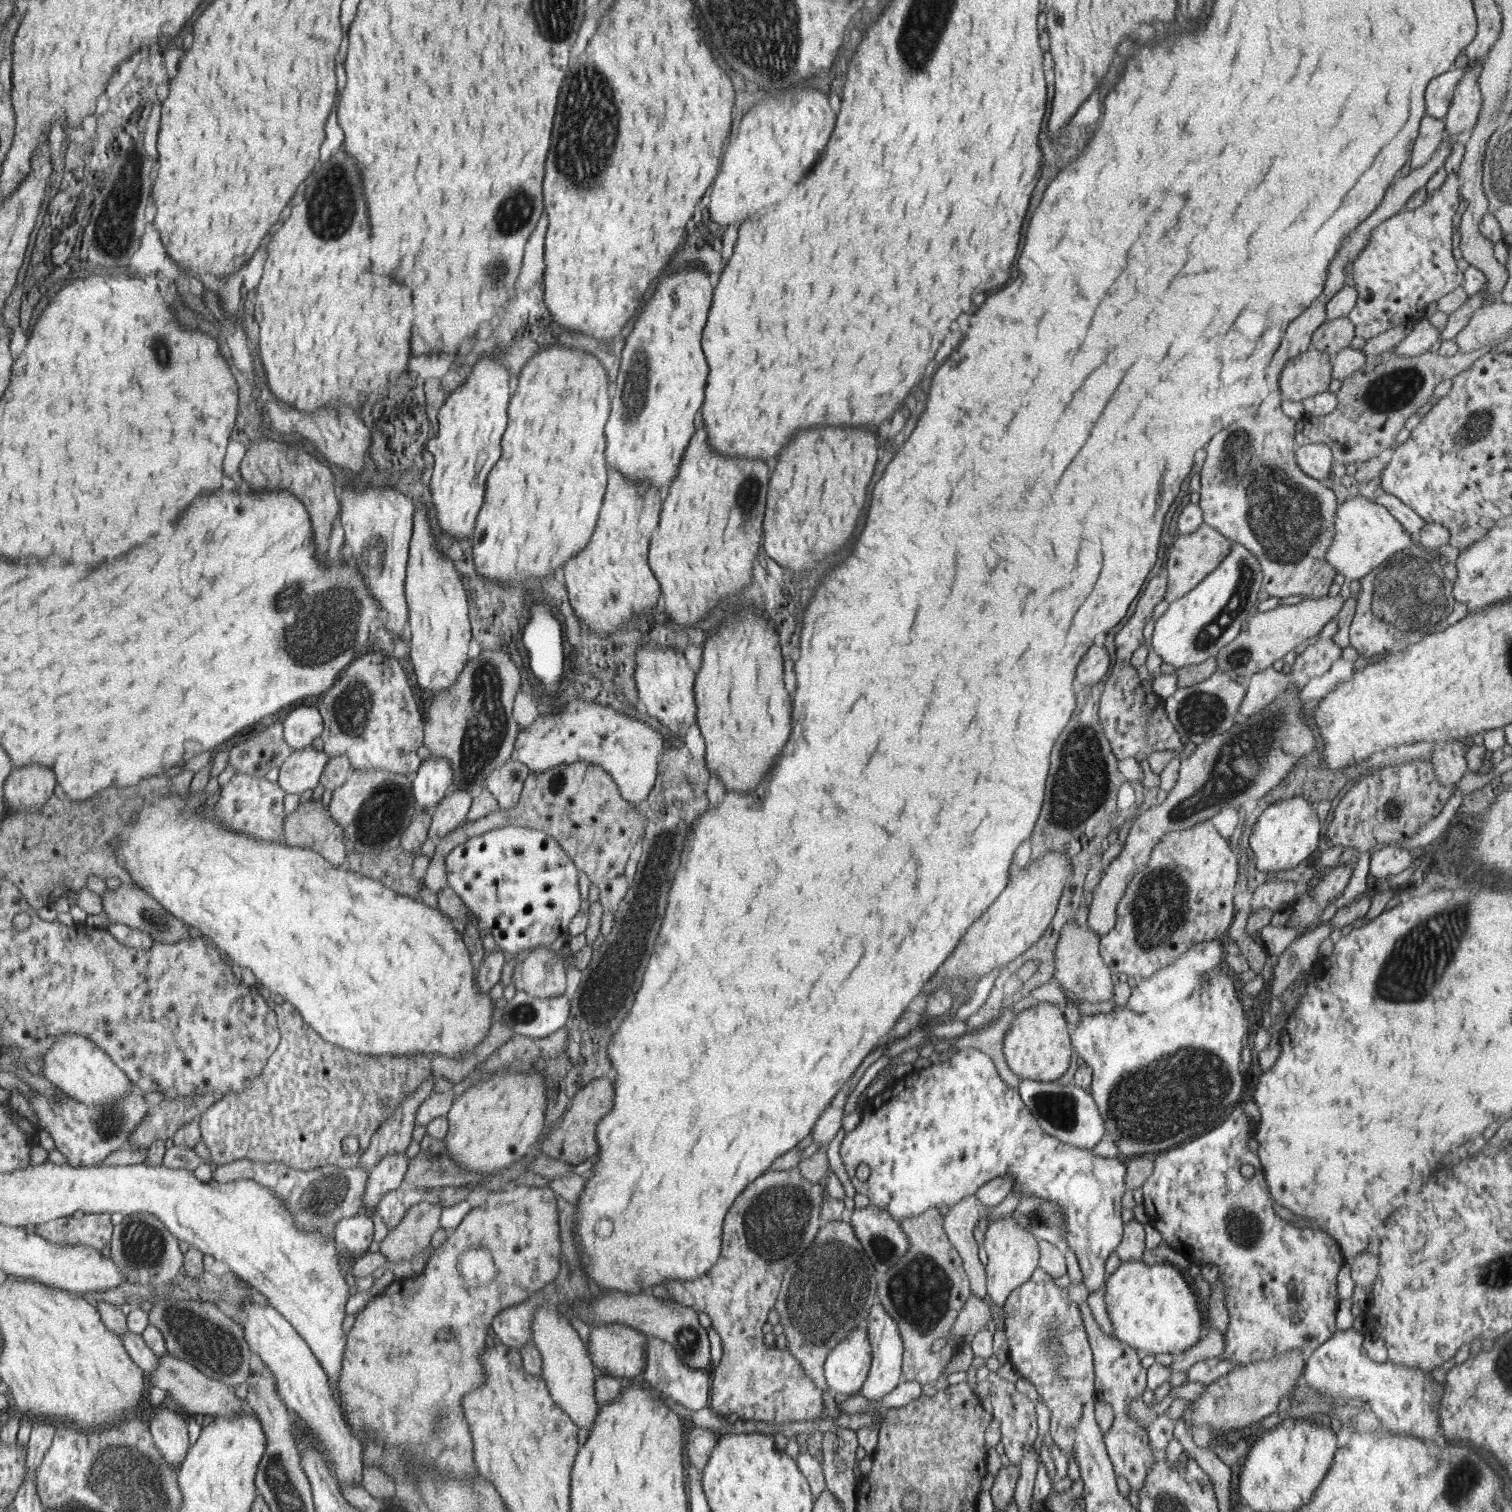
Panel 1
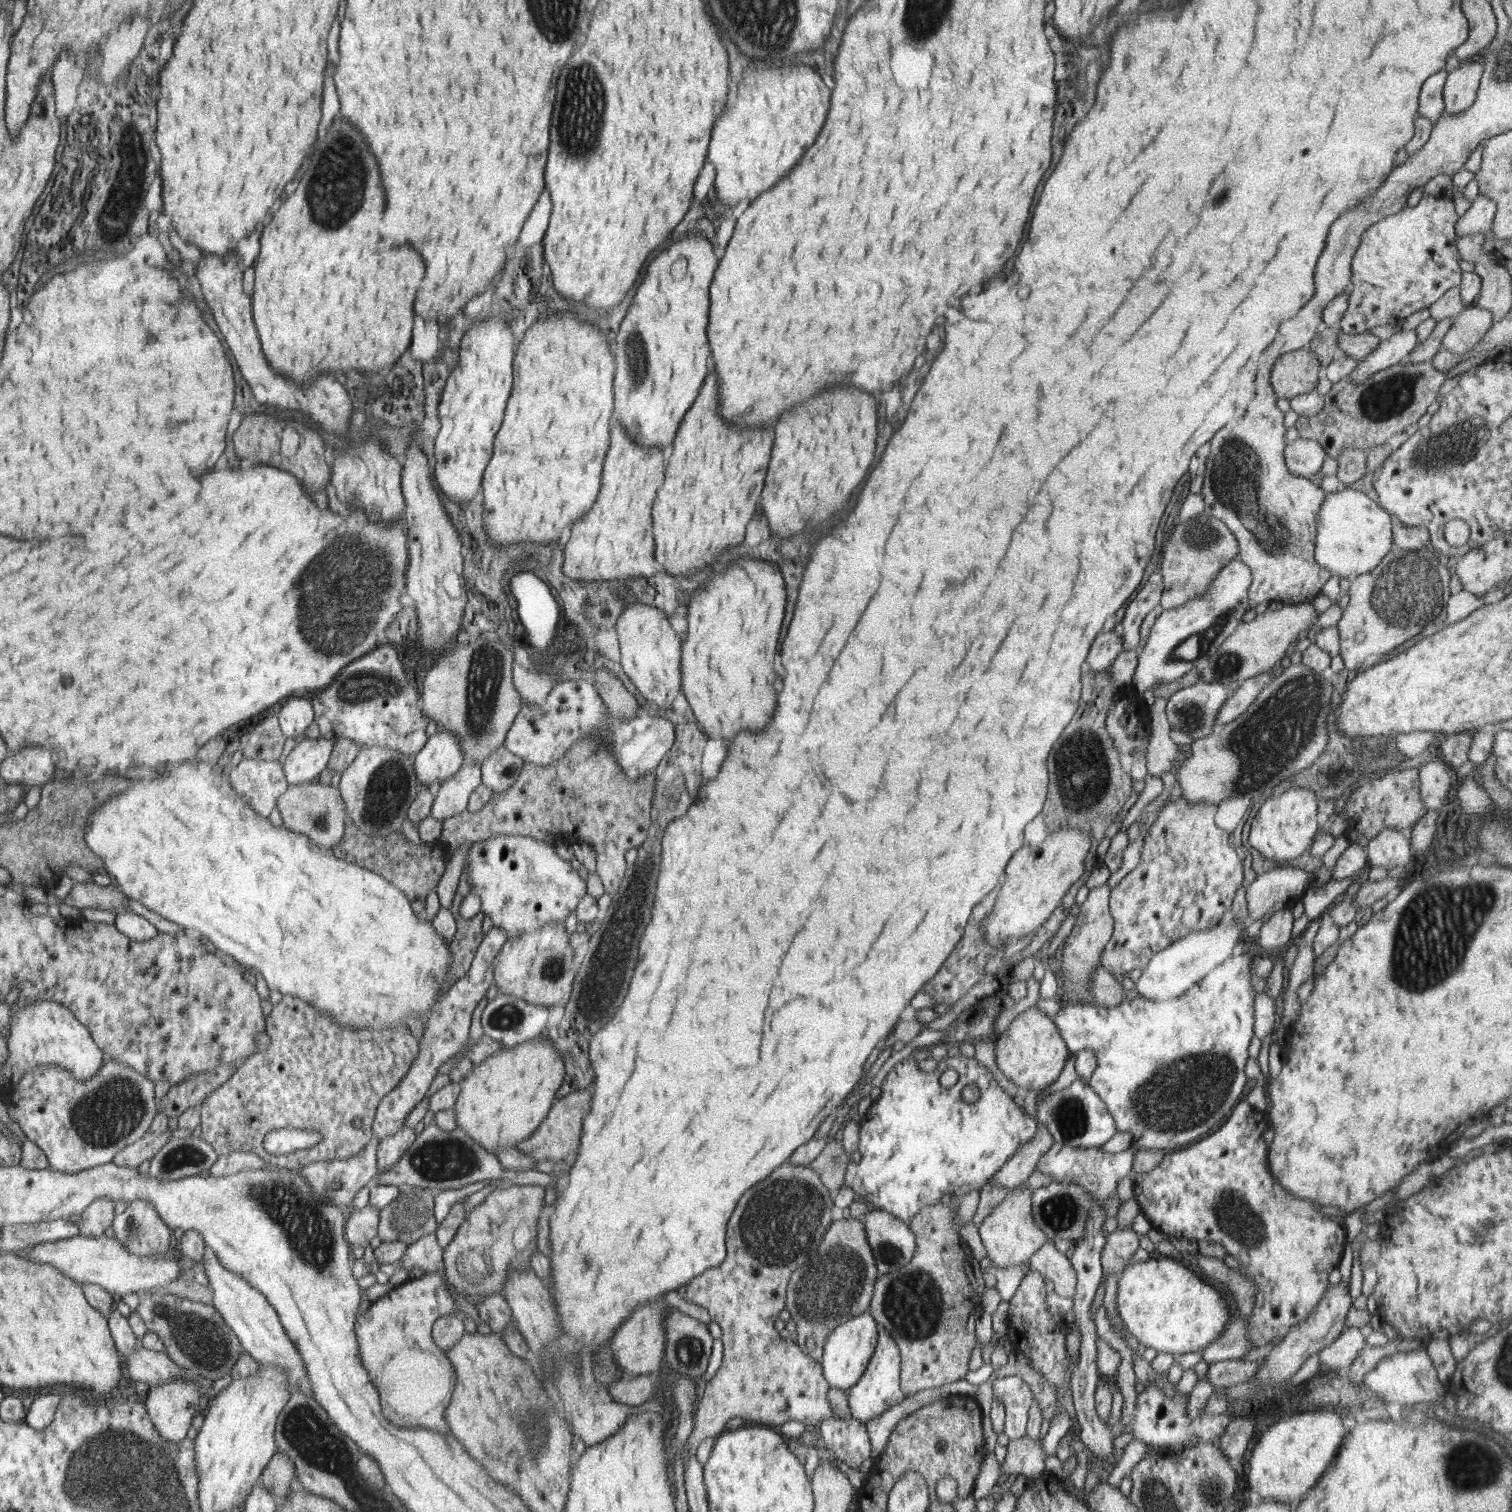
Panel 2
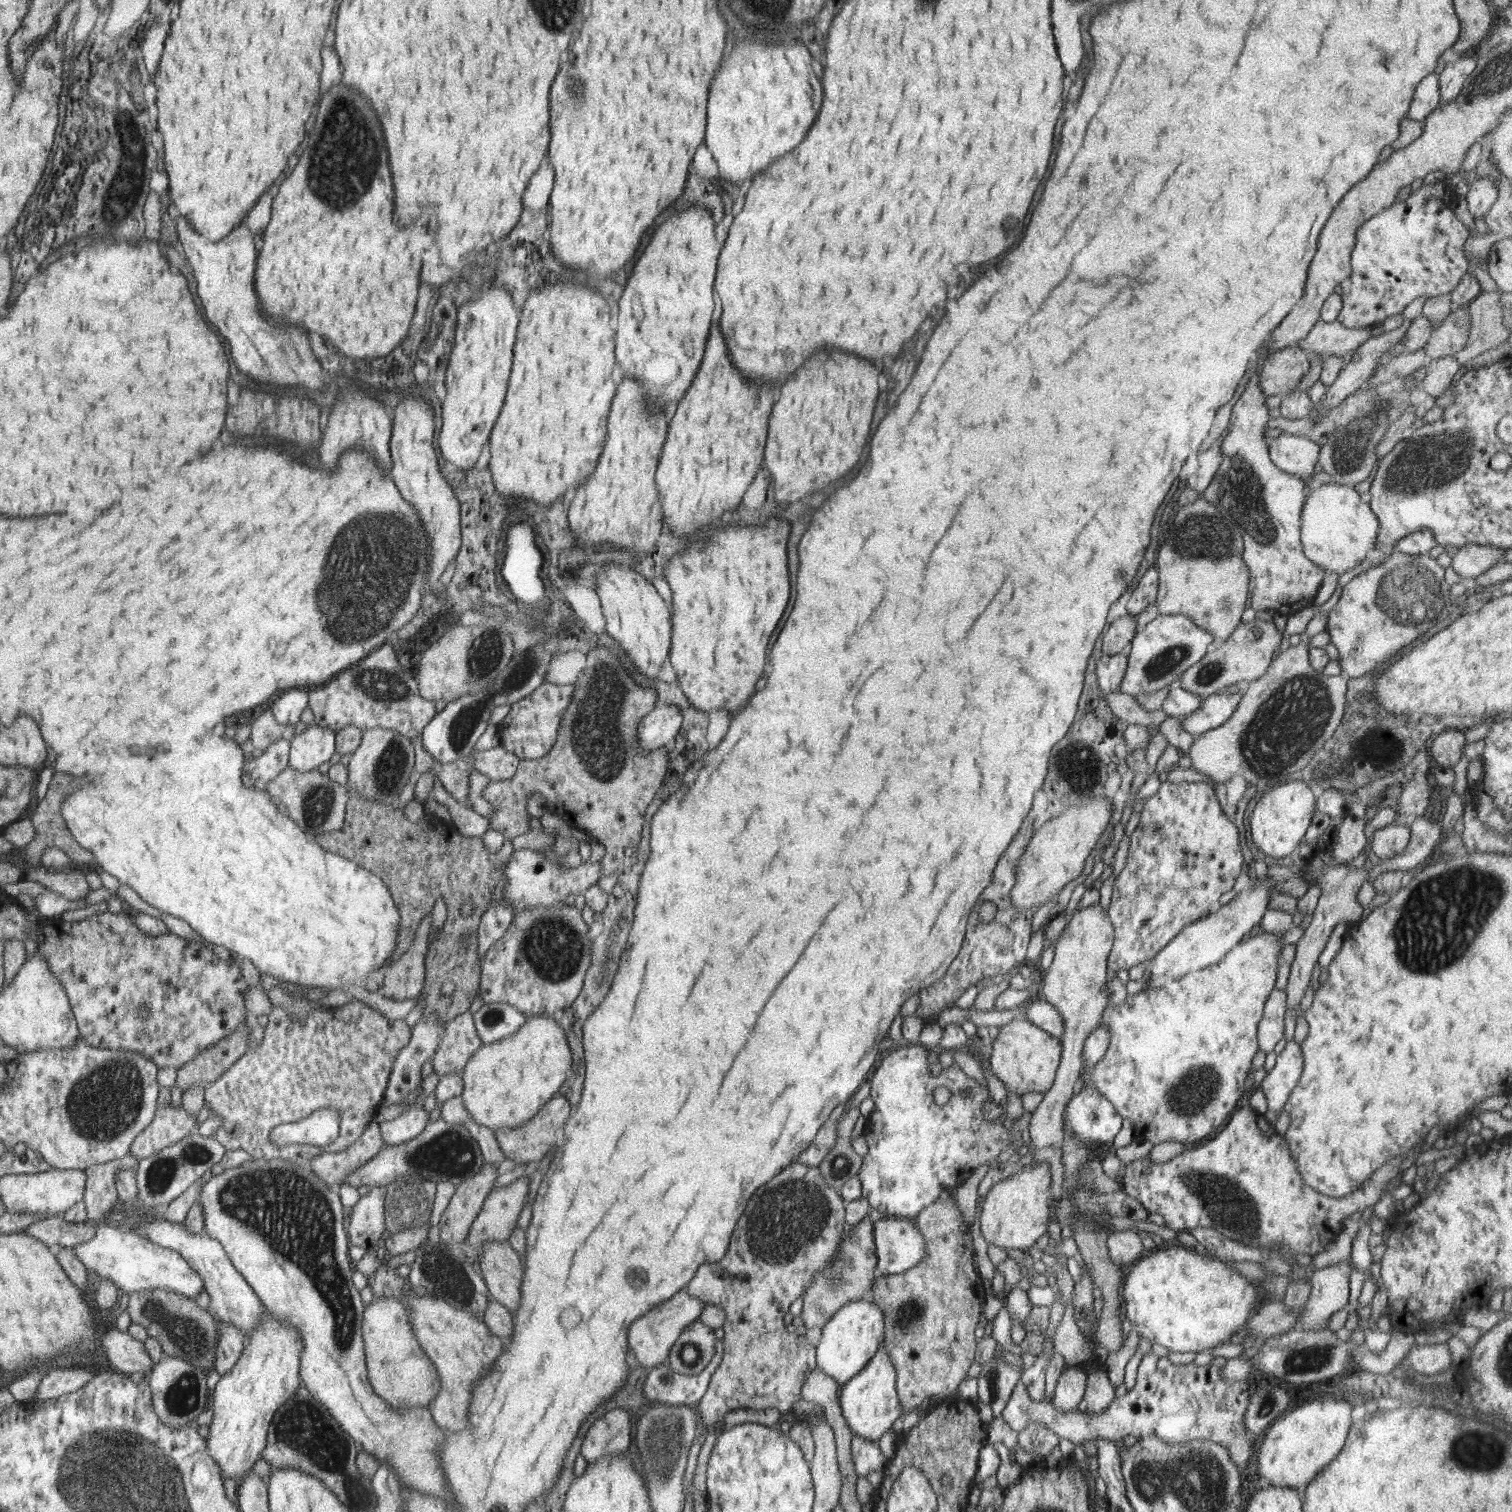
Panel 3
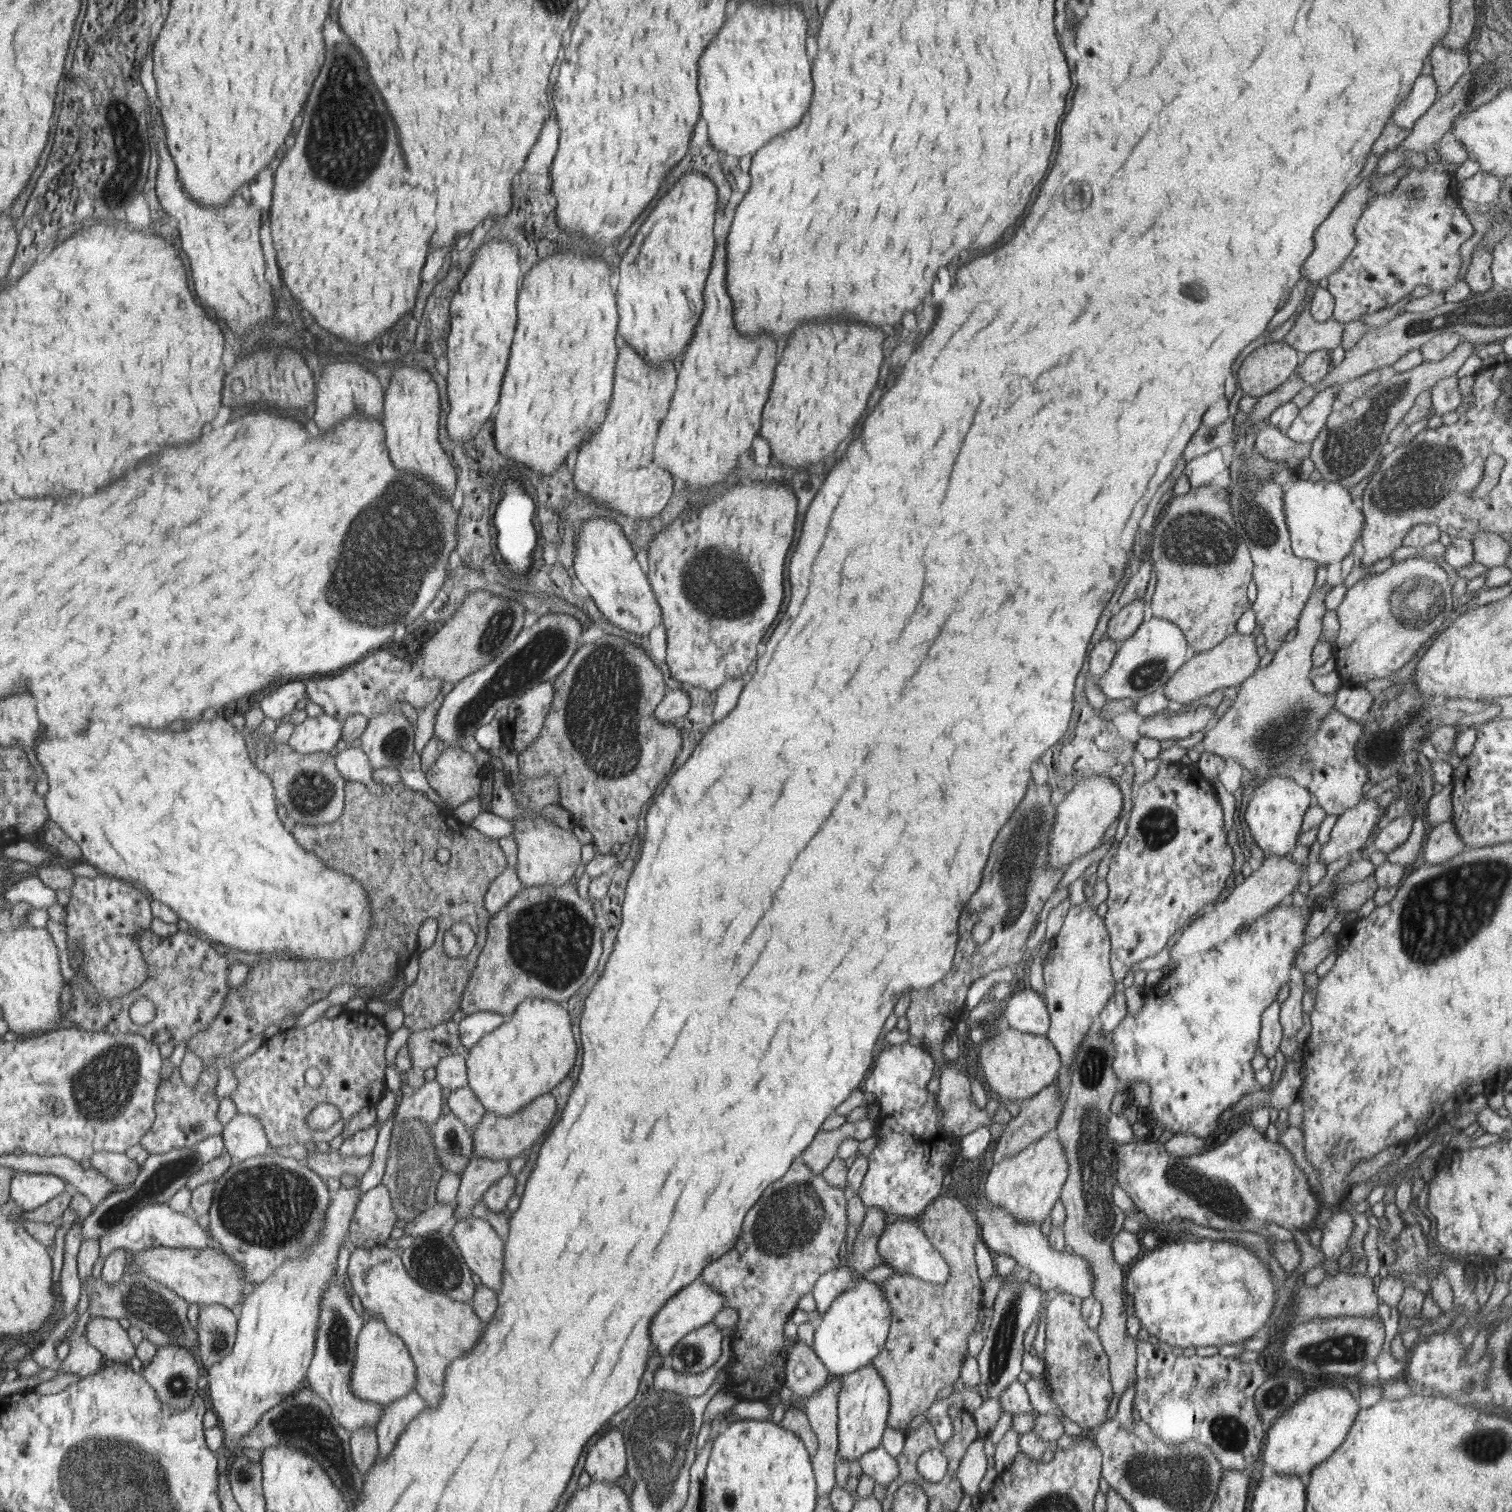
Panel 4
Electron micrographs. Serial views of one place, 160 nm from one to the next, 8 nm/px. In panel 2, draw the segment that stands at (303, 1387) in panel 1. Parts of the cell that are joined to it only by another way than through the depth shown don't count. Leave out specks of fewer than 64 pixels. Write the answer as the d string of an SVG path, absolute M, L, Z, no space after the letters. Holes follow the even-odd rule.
M206 1249L206 1256L196 1264L196 1267L204 1269L209 1286L214 1292L214 1306L237 1334L244 1352L260 1364L275 1364L281 1370L285 1370L285 1373L289 1375L289 1390L291 1392L298 1390L298 1384L308 1379L305 1360L298 1354L297 1347L290 1342L290 1337L282 1326L280 1315L265 1295L250 1287L242 1275L230 1271L210 1249Z

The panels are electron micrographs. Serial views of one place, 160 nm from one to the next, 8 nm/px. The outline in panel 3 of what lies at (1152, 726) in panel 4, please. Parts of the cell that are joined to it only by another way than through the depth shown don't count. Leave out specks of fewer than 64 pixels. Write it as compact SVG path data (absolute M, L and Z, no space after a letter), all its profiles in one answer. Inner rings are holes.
M1240 685L1238 693L1218 694L1207 696L1204 702L1188 718L1181 720L1182 728L1188 734L1198 737L1205 732L1222 726L1238 708L1243 697L1244 685Z

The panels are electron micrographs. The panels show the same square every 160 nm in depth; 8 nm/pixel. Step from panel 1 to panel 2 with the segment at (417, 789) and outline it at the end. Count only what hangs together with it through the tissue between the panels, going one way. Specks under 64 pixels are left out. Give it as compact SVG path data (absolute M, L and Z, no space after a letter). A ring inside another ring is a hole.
M446 729L430 736L426 747L419 750L414 758L417 782L429 789L439 788L444 781L454 777L466 760L458 735Z

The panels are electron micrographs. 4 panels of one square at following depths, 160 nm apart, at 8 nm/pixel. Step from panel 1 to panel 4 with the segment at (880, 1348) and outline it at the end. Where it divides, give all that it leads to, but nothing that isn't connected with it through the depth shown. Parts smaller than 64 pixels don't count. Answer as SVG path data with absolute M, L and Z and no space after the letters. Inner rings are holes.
M872 1364L855 1370L850 1374L843 1375L841 1383L842 1386L837 1400L837 1429L839 1436L838 1459L858 1461L866 1452L878 1448L883 1441L884 1431L888 1427L887 1420L890 1408L890 1393L886 1383L883 1381L882 1375L872 1366Z

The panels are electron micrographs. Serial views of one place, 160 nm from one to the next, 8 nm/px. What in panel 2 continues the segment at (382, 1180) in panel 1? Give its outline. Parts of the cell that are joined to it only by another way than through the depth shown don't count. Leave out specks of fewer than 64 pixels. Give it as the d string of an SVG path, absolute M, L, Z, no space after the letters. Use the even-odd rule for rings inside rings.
M403 1126L392 1136L382 1139L377 1149L377 1170L384 1172L394 1168L402 1156L409 1151L416 1137L414 1128Z

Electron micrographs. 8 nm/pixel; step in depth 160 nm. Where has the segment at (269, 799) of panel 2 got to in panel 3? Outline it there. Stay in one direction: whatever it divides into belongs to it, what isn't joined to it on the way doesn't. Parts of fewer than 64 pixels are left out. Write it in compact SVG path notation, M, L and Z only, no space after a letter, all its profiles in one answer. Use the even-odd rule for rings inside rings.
M280 739L272 743L258 758L254 758L251 751L248 751L246 759L250 759L250 762L246 762L246 775L256 789L266 791L267 784L289 766L291 748L291 741Z

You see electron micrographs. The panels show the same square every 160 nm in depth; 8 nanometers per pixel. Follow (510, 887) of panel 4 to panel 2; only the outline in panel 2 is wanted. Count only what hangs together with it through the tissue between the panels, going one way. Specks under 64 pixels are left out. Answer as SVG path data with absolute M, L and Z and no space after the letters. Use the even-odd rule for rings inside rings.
M495 926L492 927L478 947L469 972L450 986L445 995L442 995L437 1001L433 1013L424 1022L424 1034L420 1041L421 1052L417 1056L417 1060L413 1062L412 1068L405 1078L401 1080L401 1084L392 1093L388 1093L378 1107L378 1114L374 1119L374 1134L376 1138L380 1139L380 1142L382 1139L392 1136L404 1126L406 1116L414 1110L414 1106L430 1090L430 1084L432 1084L432 1078L436 1076L438 1066L442 1066L444 1062L451 1060L467 1044L472 1013L478 1003L484 1000L489 986L492 986L496 976L493 962L496 960L497 954L504 948L507 940L508 936L505 930Z

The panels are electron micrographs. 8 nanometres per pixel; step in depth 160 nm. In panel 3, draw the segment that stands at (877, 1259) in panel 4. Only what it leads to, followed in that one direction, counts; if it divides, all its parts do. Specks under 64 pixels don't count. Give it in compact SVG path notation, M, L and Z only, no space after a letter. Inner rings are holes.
M866 1216L850 1230L848 1238L840 1242L838 1252L826 1270L814 1276L810 1286L803 1291L802 1320L808 1332L820 1334L820 1328L847 1302L867 1298L877 1277L877 1257L874 1243L874 1224Z

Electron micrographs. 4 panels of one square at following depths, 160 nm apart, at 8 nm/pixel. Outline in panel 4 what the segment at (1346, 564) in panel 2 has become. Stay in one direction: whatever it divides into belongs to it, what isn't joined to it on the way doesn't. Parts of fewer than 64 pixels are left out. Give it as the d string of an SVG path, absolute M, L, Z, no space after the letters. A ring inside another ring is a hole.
M1326 480L1294 482L1283 494L1286 526L1290 532L1293 553L1320 565L1340 562L1354 548L1354 542L1364 531L1365 516L1352 500L1345 486Z

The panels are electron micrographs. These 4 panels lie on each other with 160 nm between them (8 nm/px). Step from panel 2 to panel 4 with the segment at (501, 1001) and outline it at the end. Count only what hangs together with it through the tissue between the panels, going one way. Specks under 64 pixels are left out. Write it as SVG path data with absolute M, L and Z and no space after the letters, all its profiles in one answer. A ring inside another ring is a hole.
M478 1012L466 1015L458 1023L465 1052L470 1050L483 1036L496 1030L505 1021L505 1017L496 1012Z

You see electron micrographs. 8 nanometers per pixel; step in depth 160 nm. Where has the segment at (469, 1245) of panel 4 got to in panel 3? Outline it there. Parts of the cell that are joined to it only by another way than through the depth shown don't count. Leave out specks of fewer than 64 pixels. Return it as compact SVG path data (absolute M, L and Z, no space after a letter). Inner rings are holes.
M508 1242L482 1243L477 1269L489 1288L491 1298L505 1306L514 1316L519 1309L524 1279L524 1263Z

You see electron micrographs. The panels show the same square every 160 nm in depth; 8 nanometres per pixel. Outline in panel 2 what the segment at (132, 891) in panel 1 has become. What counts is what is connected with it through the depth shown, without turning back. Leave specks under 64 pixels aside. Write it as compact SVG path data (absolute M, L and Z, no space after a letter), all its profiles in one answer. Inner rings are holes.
M94 882L89 884L73 883L72 891L67 895L68 904L76 908L98 908L110 910L117 915L130 910L127 907L129 898L121 890L118 884L112 883L108 886L100 886Z

